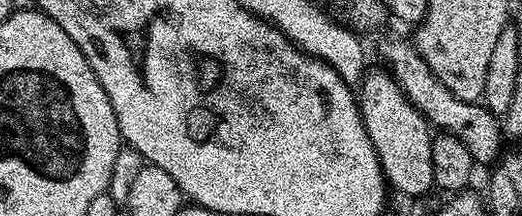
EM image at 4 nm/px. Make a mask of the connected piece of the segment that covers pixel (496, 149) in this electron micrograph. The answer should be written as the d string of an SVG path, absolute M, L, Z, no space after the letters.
M410 41L389 43L383 50L383 58L387 61L384 62L386 69L398 80L407 99L423 113L436 131L457 136L461 144L469 148L473 160L480 167L490 167L498 159L503 149L503 127L493 111L479 102L466 102L453 96L453 92L449 92L449 88L433 76L429 64L425 64Z

